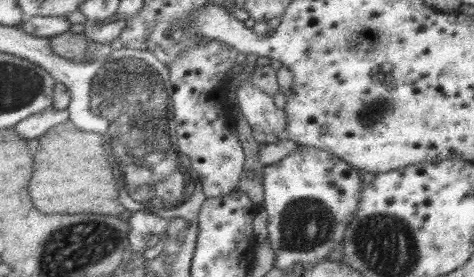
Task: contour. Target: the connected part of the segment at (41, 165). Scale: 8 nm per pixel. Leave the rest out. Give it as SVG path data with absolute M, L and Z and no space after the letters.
M69 119L52 126L39 137L33 156L33 176L29 196L33 206L45 214L91 213L119 216L125 208L119 203L116 178L103 152L100 134L79 130Z

